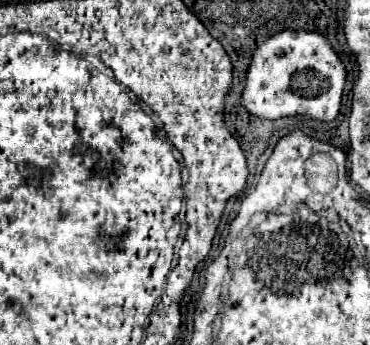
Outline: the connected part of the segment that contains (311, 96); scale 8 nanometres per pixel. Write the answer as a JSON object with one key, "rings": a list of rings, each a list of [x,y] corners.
{"rings":[[[285,29],[269,37],[253,53],[245,75],[243,105],[261,119],[307,117],[315,121],[335,121],[341,109],[347,69],[331,43],[317,31]]]}

